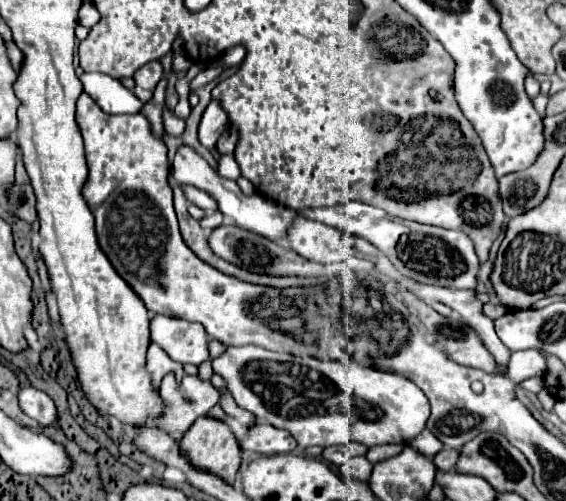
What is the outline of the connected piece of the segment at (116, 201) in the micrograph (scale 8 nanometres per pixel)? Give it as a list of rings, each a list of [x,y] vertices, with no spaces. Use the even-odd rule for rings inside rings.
[[[82,93],[76,103],[76,123],[84,139],[90,173],[82,187],[82,195],[94,215],[98,245],[116,273],[144,301],[146,309],[156,311],[158,315],[202,323],[206,333],[224,345],[258,345],[270,351],[284,351],[292,355],[304,355],[304,351],[310,351],[310,341],[300,341],[294,329],[294,325],[310,325],[306,317],[300,317],[300,307],[310,307],[310,287],[278,289],[244,283],[232,275],[216,271],[212,265],[198,259],[196,253],[184,243],[172,205],[172,189],[168,185],[168,149],[164,141],[152,133],[150,123],[146,117],[142,117],[142,113],[108,115],[86,93]]]

